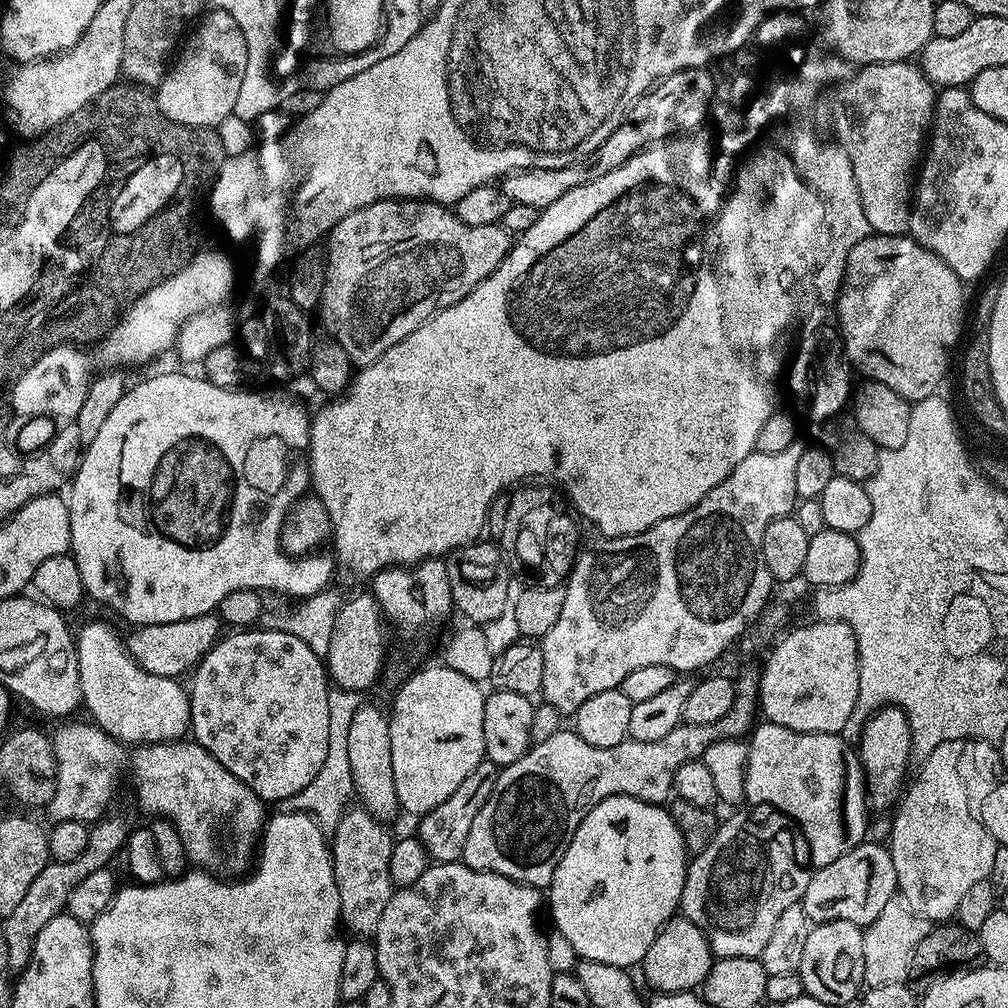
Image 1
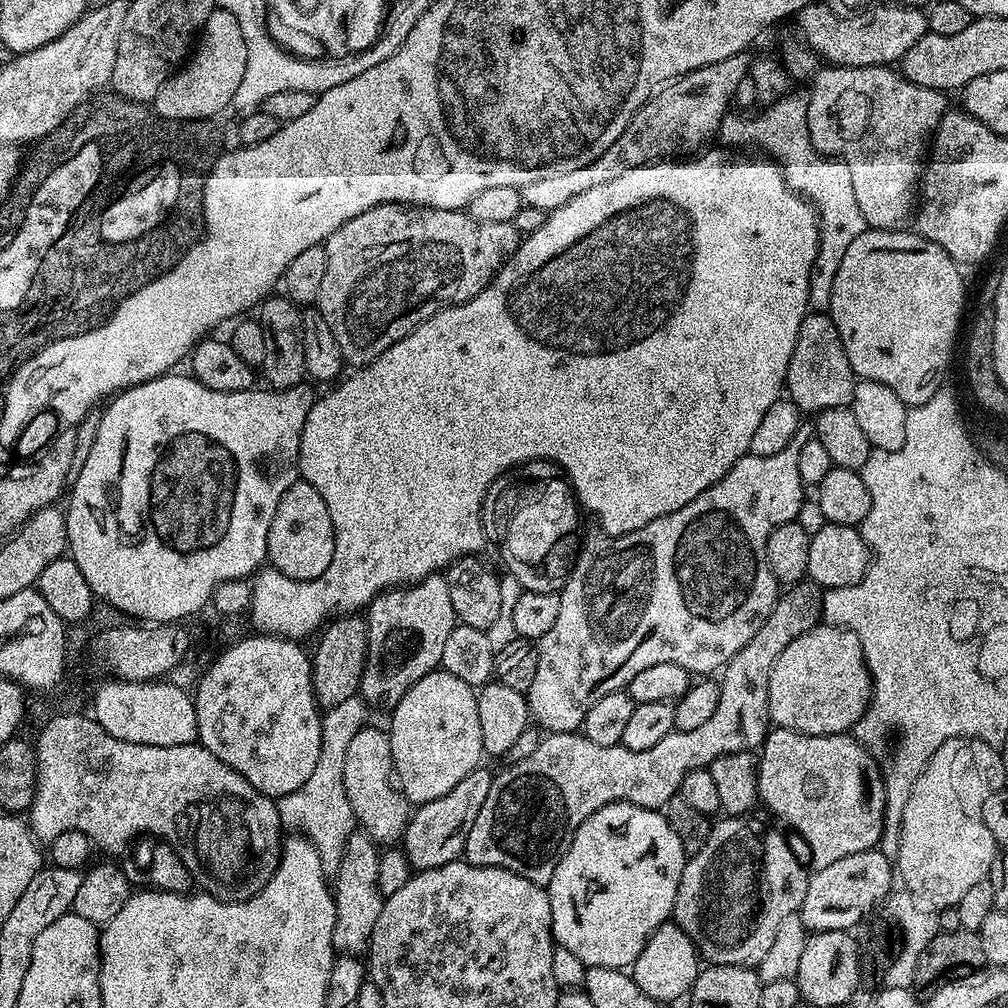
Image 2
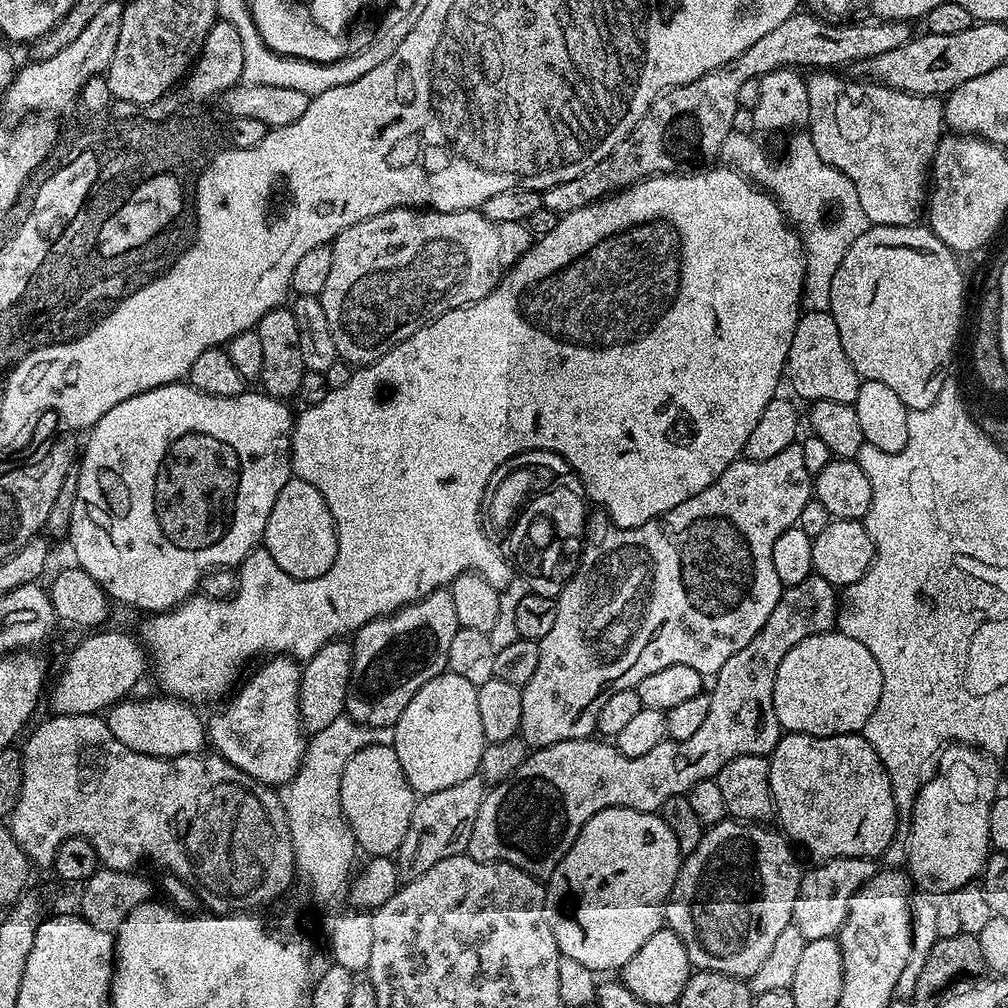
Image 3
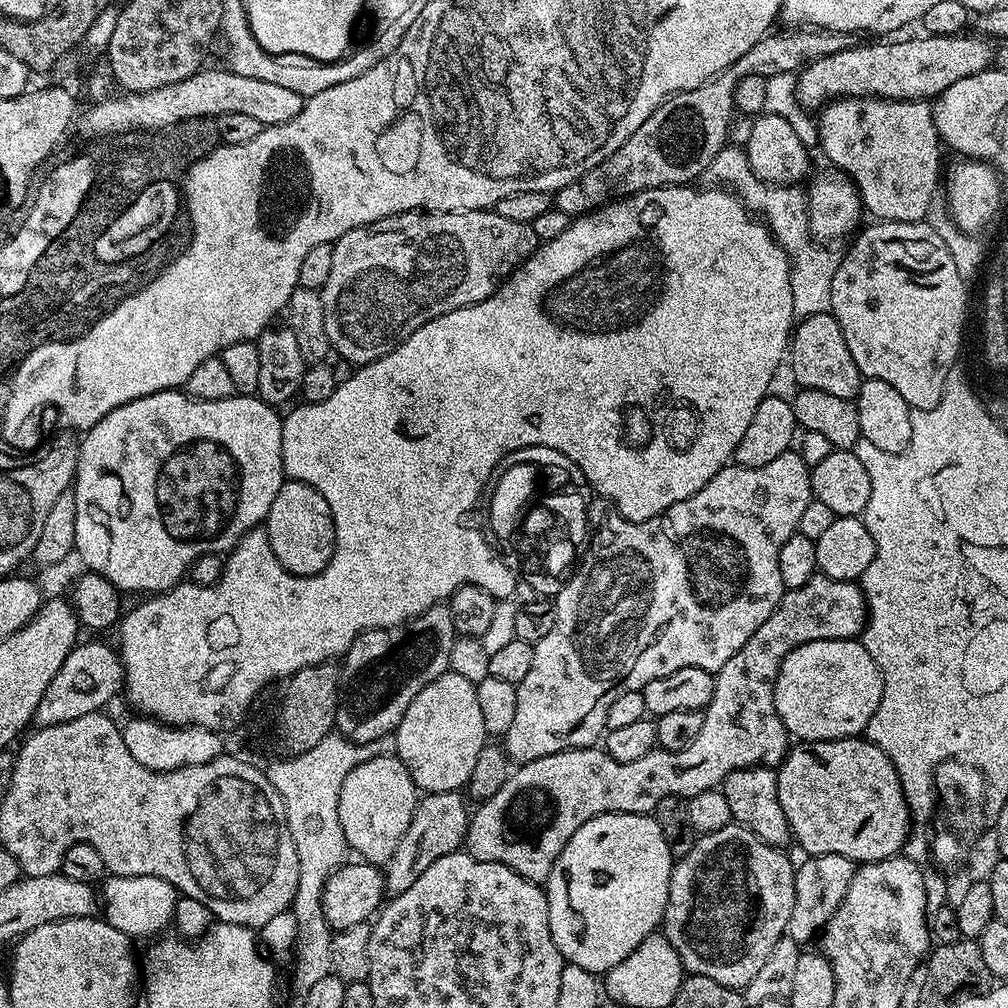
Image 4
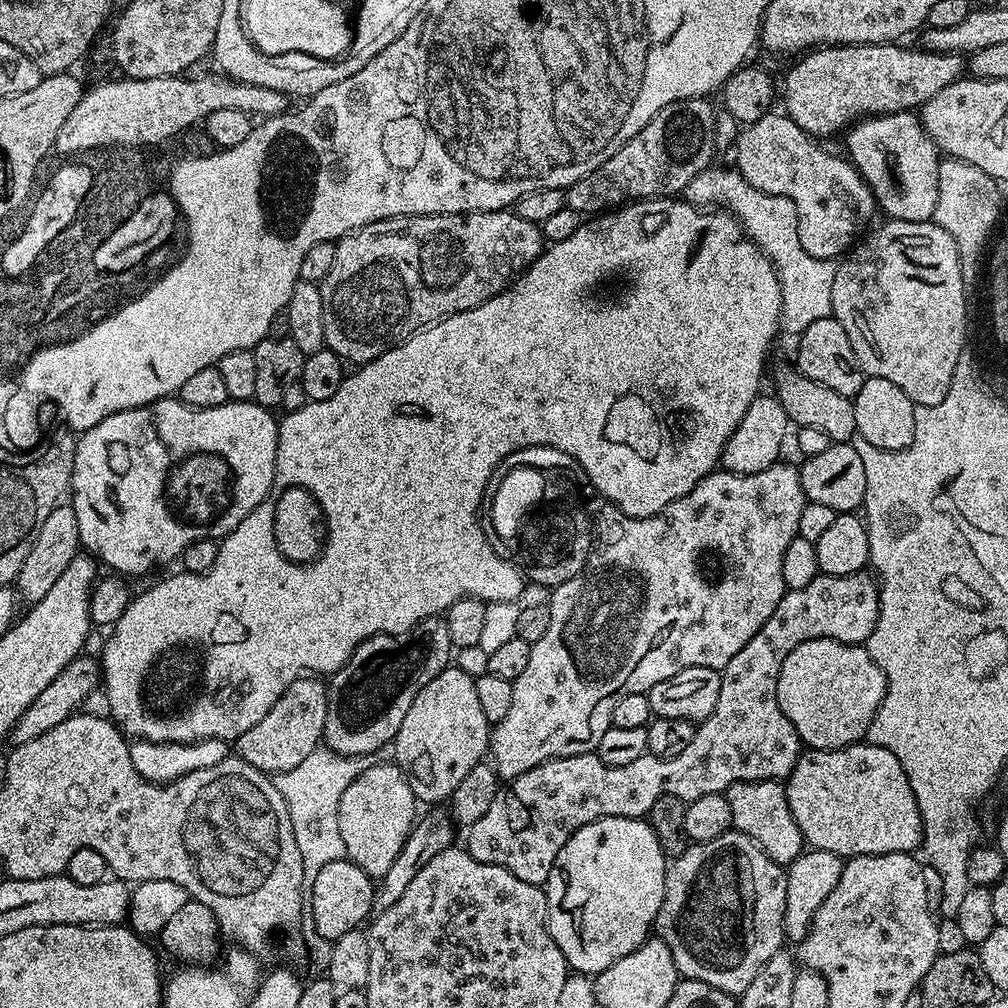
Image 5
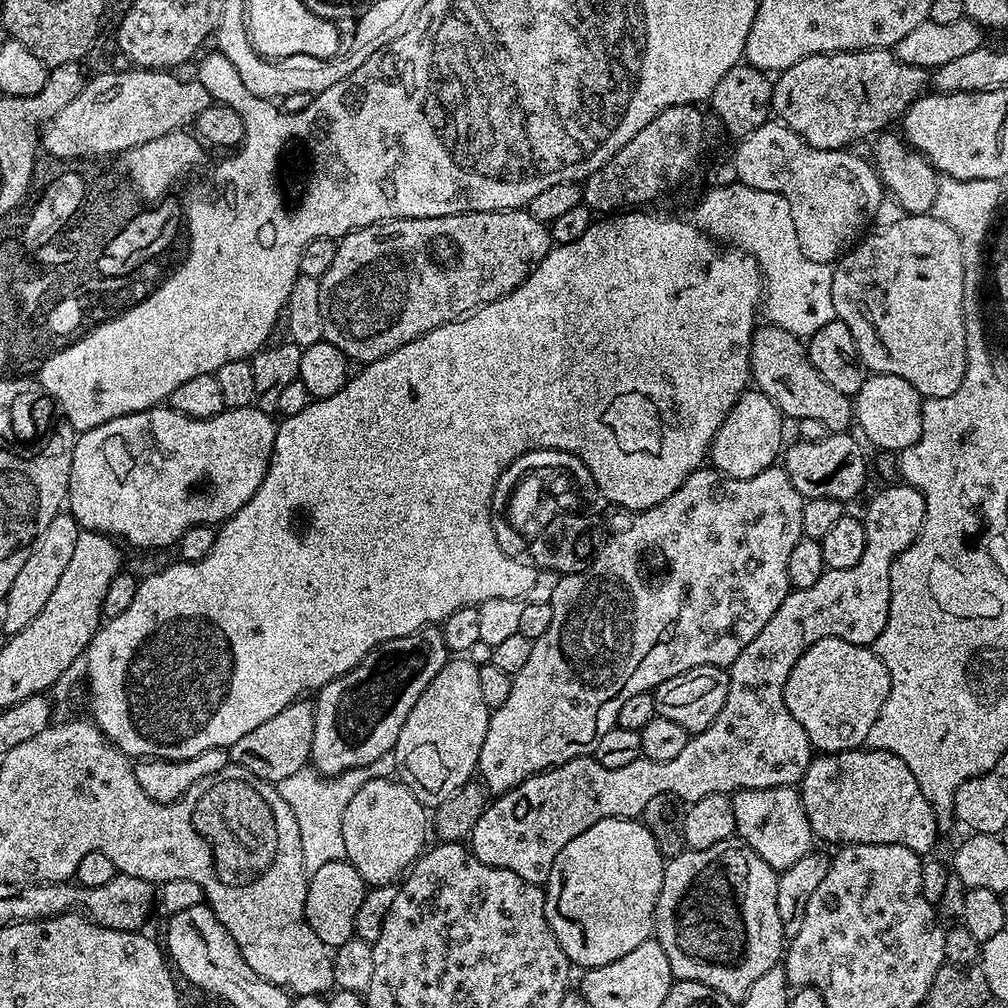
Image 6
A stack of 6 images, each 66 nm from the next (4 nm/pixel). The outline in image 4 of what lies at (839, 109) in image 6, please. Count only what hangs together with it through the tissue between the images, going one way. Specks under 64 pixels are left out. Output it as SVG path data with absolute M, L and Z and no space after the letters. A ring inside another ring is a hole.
M919 34L913 40L896 40L893 44L860 44L840 50L838 54L826 54L813 64L801 68L796 80L796 100L801 109L820 110L829 102L835 102L846 96L874 96L877 100L927 100L942 94L946 86L954 86L961 78L970 78L970 74L985 72L994 64L994 44L991 39L979 34L961 34L959 36L929 36Z

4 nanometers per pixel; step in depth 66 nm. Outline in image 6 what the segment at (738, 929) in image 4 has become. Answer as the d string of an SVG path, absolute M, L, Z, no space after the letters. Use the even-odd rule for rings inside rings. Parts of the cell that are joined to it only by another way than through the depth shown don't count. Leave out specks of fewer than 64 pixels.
M743 840L718 842L706 850L685 850L664 865L662 890L658 894L654 917L654 938L666 950L673 977L702 982L718 994L738 1002L764 971L777 967L786 951L782 922L778 922L778 882L775 868L762 862Z

